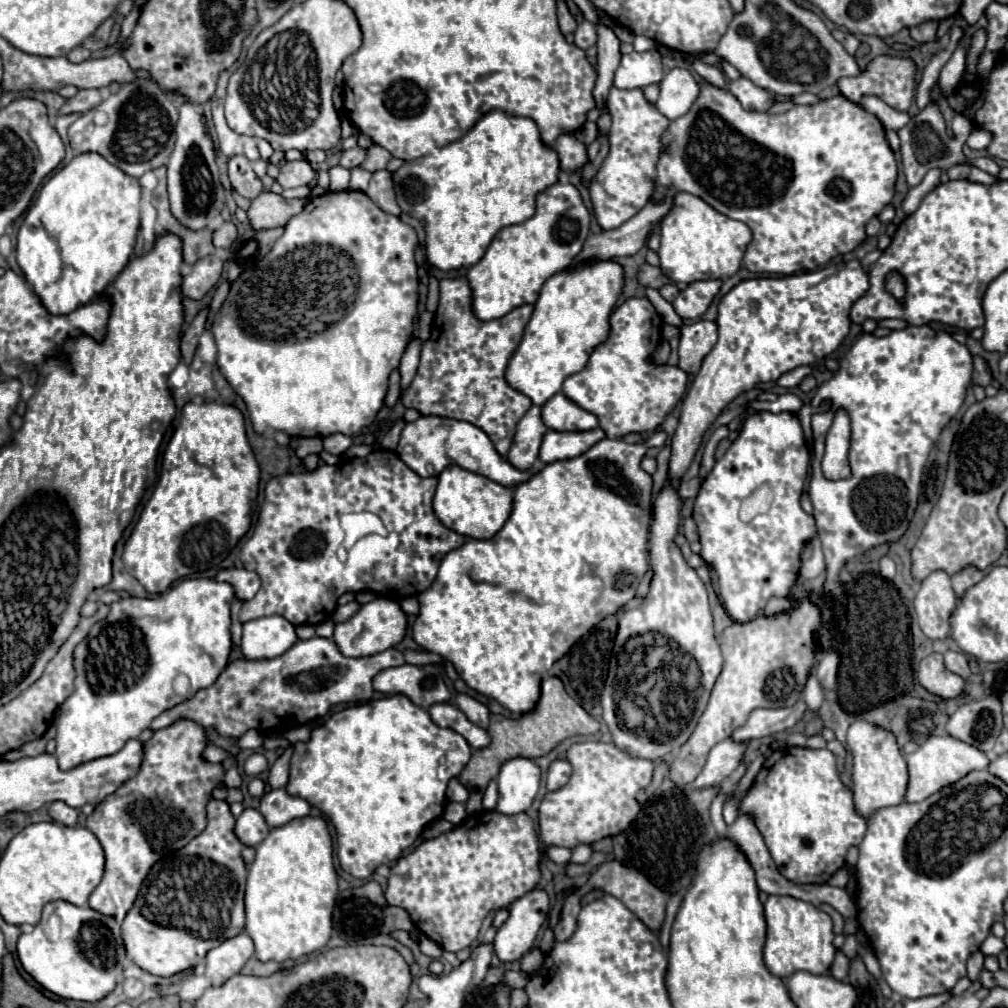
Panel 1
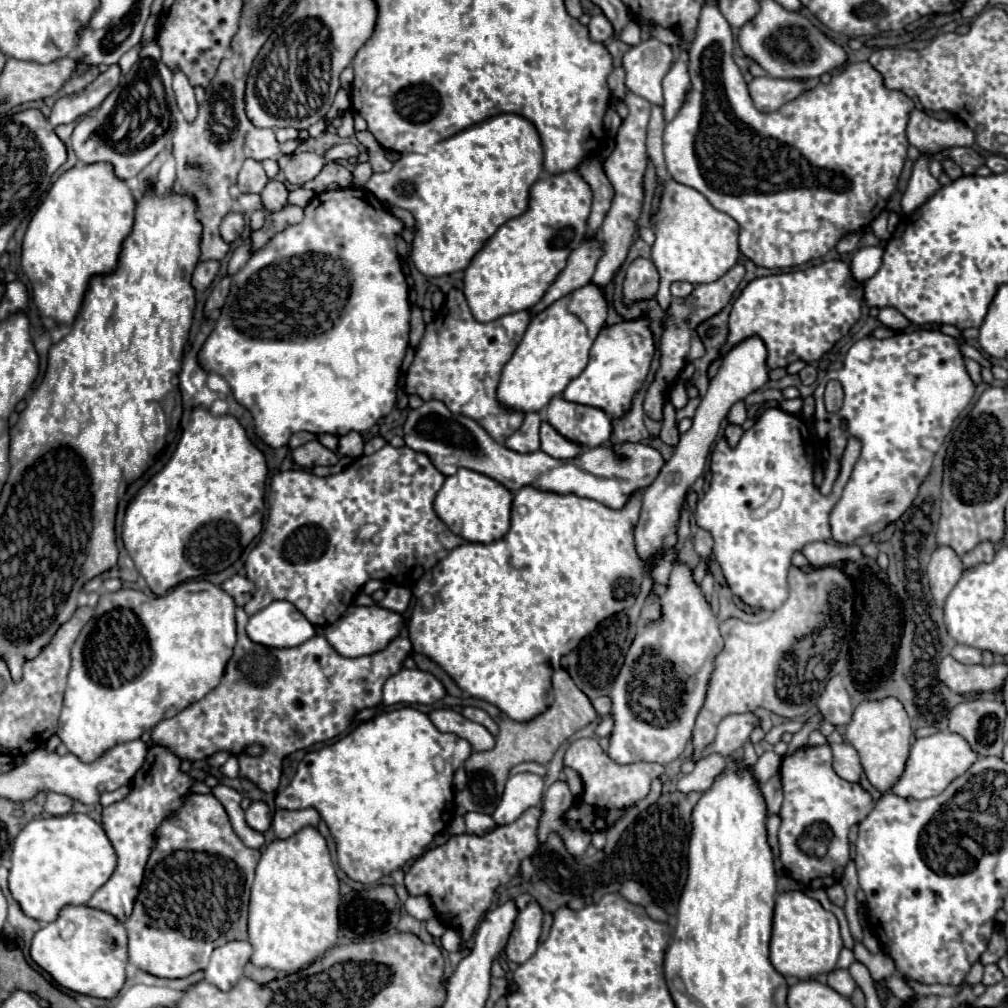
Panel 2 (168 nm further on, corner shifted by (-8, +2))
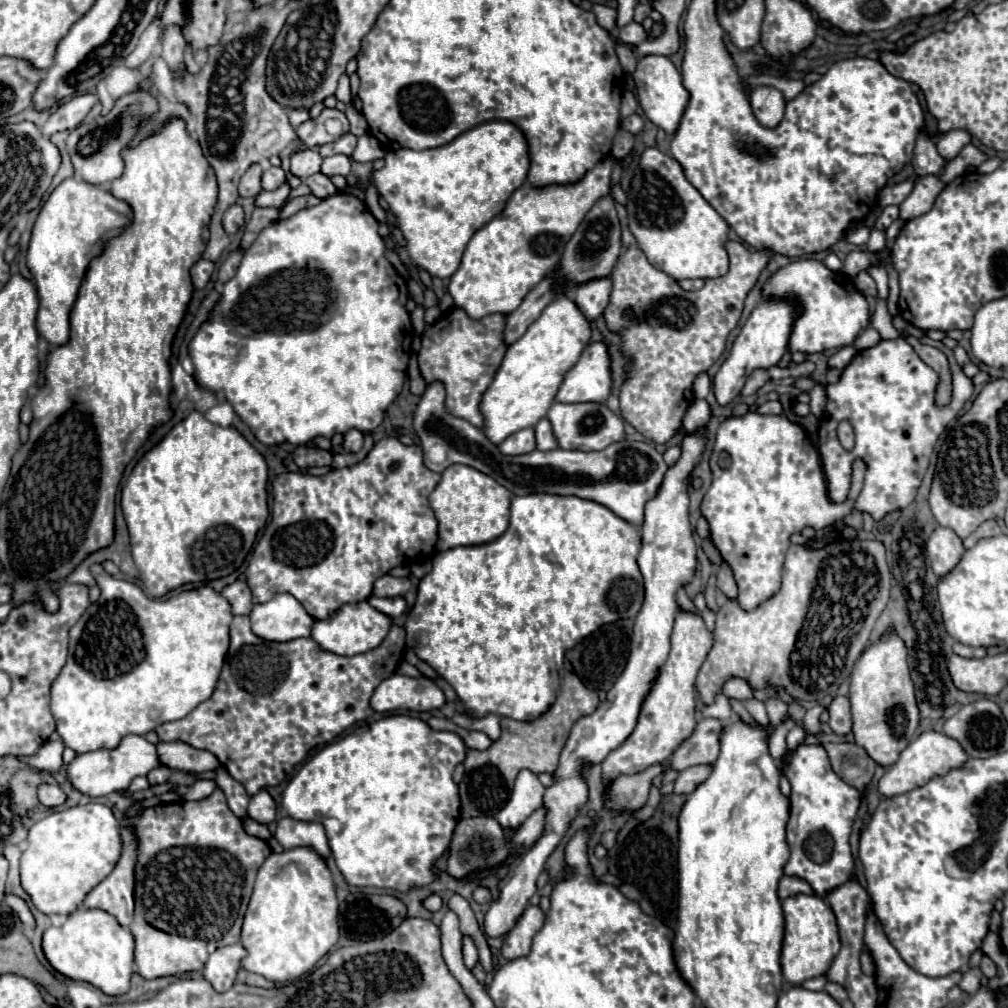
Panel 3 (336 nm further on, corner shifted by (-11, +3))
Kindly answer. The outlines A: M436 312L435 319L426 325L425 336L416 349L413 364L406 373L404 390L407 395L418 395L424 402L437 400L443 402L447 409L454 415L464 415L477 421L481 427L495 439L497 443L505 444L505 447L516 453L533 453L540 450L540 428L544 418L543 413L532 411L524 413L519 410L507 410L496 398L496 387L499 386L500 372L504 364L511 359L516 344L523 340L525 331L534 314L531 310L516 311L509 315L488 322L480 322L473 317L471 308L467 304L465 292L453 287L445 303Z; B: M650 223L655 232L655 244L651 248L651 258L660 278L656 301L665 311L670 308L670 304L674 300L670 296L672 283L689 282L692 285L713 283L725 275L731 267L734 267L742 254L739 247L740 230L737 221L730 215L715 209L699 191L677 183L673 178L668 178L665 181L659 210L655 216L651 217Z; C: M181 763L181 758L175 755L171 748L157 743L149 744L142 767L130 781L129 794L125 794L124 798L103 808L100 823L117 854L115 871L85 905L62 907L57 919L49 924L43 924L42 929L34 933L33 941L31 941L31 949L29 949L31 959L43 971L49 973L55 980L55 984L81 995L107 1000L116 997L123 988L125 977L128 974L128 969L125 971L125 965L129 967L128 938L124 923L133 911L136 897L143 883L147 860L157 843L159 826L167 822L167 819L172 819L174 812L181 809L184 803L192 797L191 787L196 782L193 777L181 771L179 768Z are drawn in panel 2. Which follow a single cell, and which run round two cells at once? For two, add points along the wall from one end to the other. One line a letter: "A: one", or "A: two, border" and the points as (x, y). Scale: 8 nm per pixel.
A: two, border (526, 414), (520, 427), (503, 443)
B: one
C: two, border (86, 905), (109, 912), (123, 924)

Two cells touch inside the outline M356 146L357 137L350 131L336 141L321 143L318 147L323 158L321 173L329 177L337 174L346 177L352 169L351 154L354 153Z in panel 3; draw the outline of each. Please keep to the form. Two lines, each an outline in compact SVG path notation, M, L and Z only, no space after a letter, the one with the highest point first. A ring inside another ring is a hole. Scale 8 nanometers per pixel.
M348 131L347 134L340 136L336 141L330 143L321 143L318 147L319 154L323 159L328 156L334 156L336 154L344 154L345 156L351 157L357 146L357 137Z
M344 154L328 156L327 158L323 159L321 173L324 173L329 177L337 174L346 177L352 169L351 160L351 157L345 156Z

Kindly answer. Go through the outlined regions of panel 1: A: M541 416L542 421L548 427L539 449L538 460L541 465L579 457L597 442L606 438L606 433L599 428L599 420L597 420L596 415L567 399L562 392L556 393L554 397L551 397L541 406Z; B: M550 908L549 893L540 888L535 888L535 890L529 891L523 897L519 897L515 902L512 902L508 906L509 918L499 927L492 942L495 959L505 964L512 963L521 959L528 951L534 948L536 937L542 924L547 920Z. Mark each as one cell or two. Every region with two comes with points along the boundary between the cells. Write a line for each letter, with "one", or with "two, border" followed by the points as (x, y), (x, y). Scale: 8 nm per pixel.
A: two, border (598, 428), (581, 431), (548, 430)
B: one

